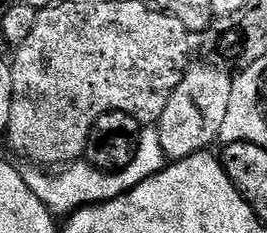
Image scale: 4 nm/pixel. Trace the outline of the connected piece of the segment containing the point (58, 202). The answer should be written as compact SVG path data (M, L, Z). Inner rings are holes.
M143 129L140 136L140 144L136 148L136 156L122 170L101 170L90 162L79 160L77 162L67 162L61 168L46 169L37 164L26 164L21 167L22 179L28 188L32 188L32 193L40 204L44 204L55 216L69 216L78 209L79 206L104 202L108 198L115 198L156 176L168 165L167 147L162 146L157 129Z

